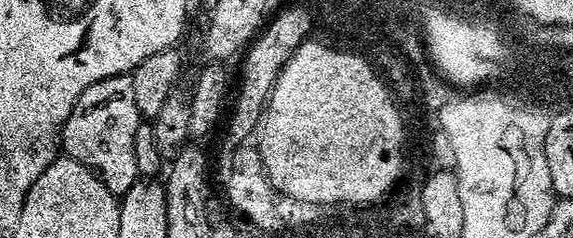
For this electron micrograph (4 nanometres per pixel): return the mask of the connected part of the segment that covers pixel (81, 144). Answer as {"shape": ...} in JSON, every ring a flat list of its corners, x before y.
{"shape":[[117,74,115,78,105,78,98,83,106,86,106,88,98,90,102,94,100,100,90,98,88,88,84,88,84,92,76,100,68,120,62,125,60,146,65,157,74,158,89,170,93,170,102,179,108,192,121,196,130,191,140,178,134,151,136,128,140,115,136,108,136,98,132,96,132,80,129,76]]}

